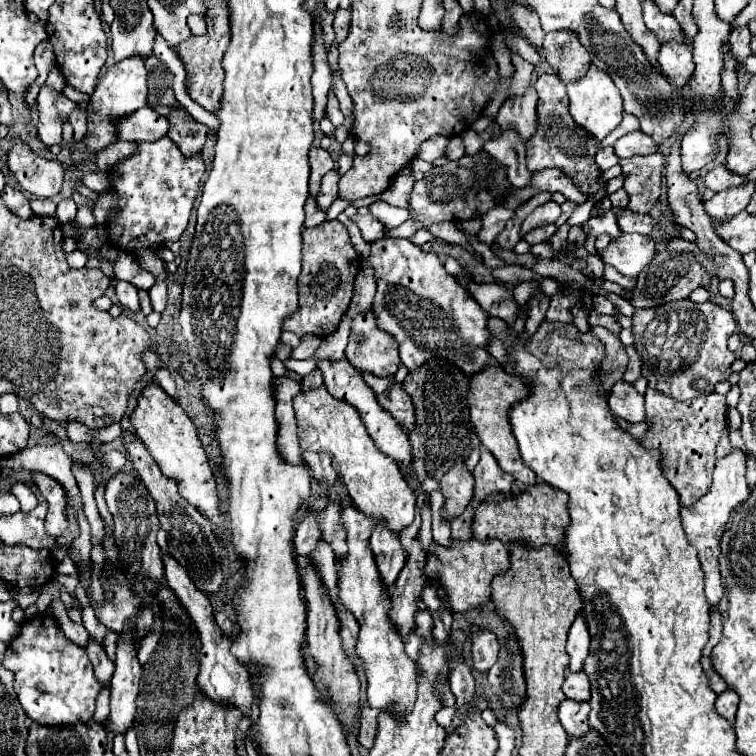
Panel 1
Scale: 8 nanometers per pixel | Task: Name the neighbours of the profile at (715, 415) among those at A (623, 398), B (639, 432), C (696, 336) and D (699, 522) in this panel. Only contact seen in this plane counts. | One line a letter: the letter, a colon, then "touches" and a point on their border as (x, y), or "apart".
A: touches (644, 407)
B: touches (646, 430)
C: touches (674, 397)
D: touches (708, 488)

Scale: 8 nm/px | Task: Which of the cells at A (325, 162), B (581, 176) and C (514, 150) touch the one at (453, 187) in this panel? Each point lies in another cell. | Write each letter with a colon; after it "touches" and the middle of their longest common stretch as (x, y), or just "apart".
A: apart
B: touches (564, 175)
C: touches (507, 170)

